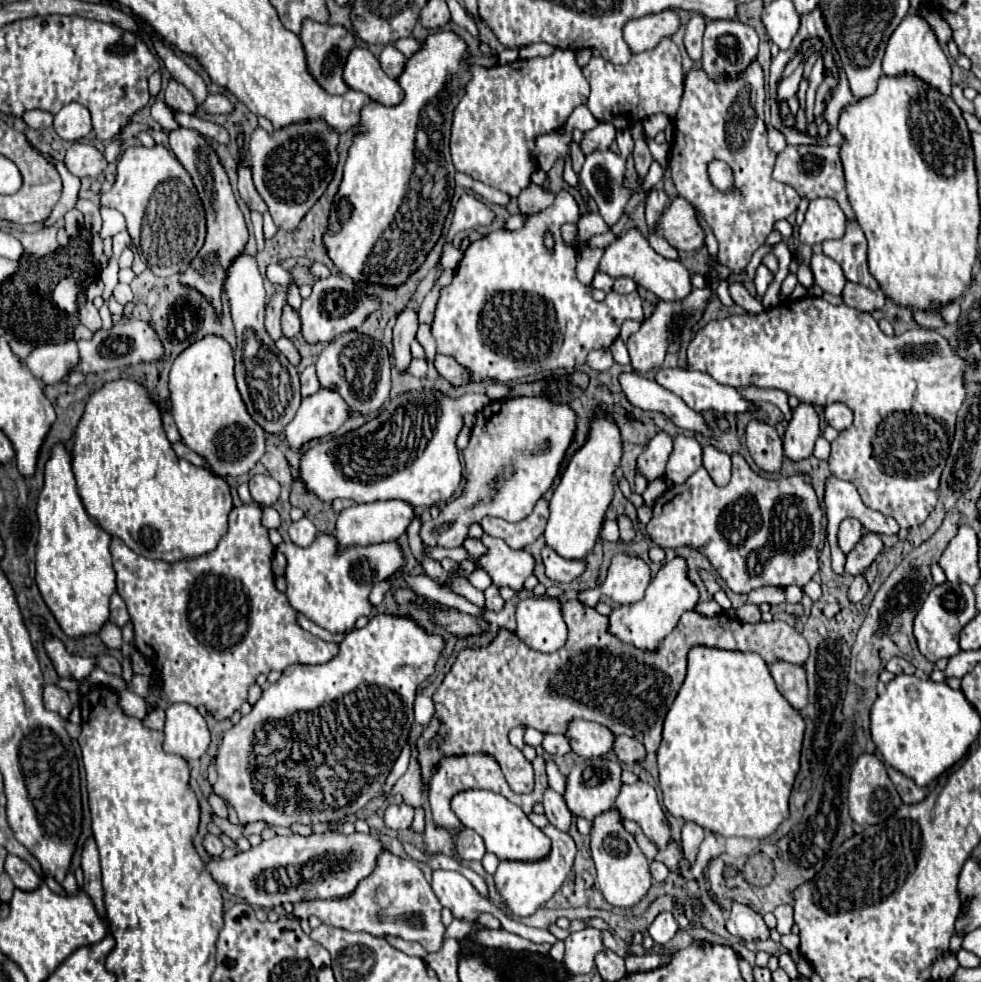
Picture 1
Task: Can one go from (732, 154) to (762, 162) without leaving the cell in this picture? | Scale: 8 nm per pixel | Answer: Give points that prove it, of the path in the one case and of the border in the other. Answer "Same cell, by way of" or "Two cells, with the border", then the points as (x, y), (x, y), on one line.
Same cell, by way of (747, 153)

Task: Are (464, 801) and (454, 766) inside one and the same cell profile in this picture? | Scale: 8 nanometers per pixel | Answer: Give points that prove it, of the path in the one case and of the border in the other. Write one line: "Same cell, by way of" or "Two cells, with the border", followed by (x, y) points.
Two cells, with the border (463, 828), (463, 825), (451, 808), (451, 798), (460, 791), (495, 791), (506, 797), (514, 805), (520, 807), (528, 816)

